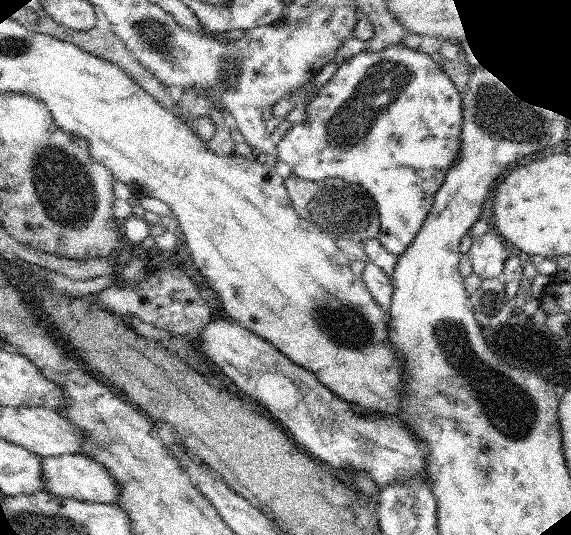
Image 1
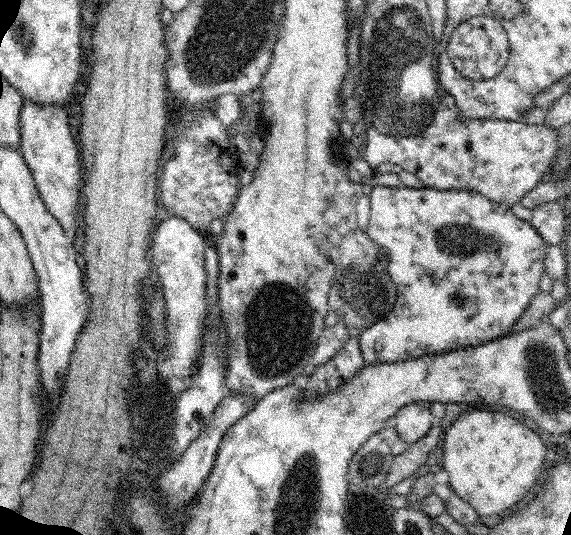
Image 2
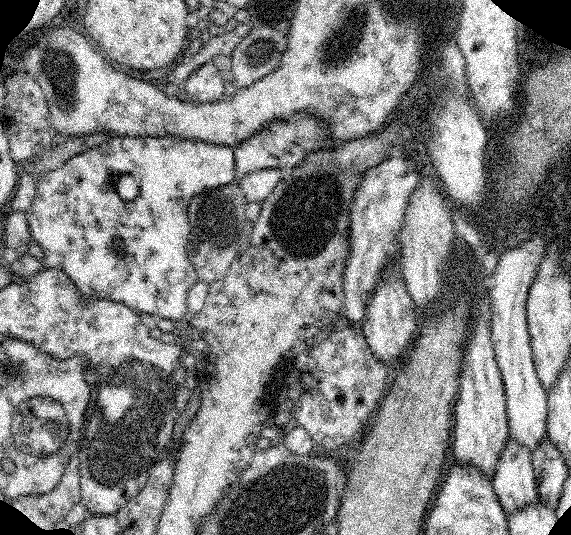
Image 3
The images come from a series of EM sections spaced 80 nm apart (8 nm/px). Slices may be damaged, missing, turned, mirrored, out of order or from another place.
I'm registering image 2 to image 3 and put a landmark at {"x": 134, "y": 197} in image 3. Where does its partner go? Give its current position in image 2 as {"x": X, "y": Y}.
{"x": 451, "y": 295}

